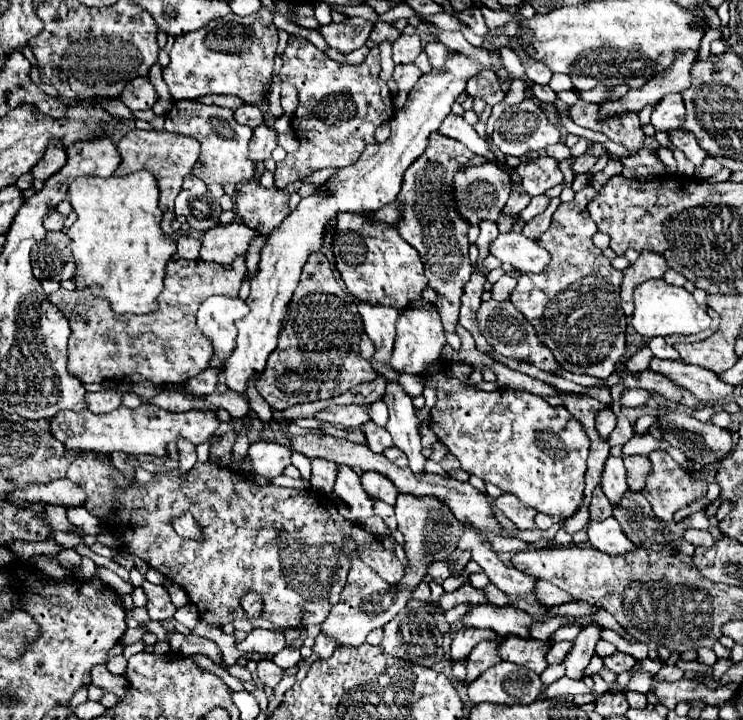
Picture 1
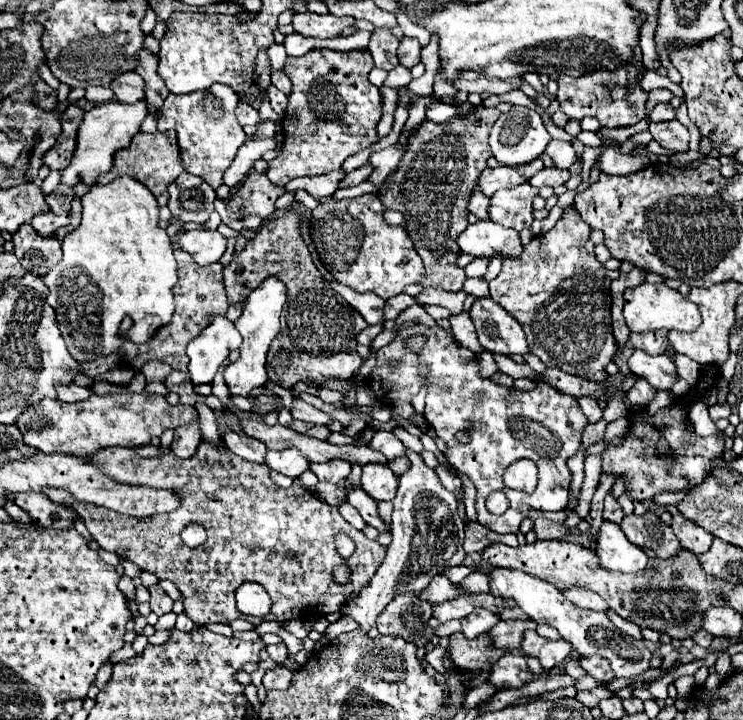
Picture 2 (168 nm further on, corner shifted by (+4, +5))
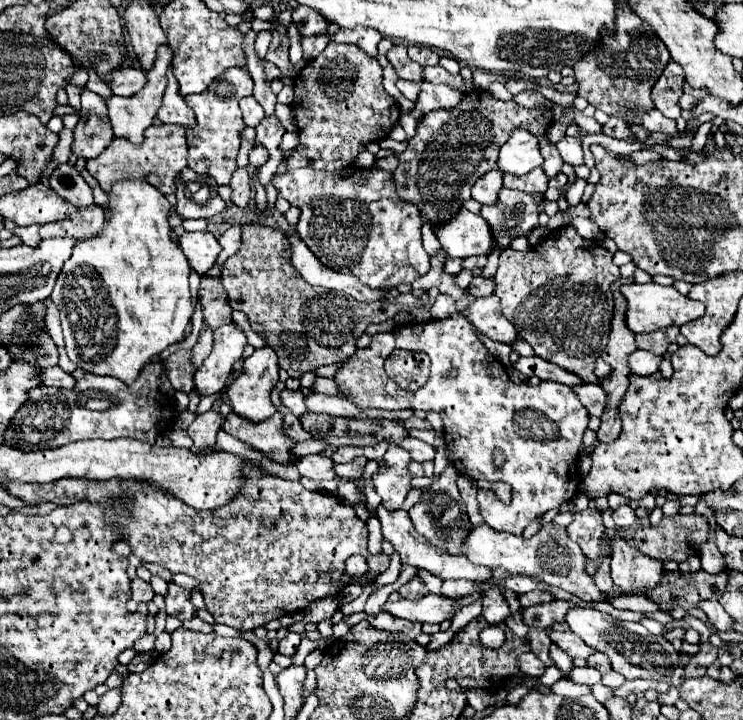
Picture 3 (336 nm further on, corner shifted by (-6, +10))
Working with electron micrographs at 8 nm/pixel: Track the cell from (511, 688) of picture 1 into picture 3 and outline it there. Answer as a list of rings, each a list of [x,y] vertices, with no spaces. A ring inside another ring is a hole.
[[[523,653],[519,657],[519,667],[521,667],[521,673],[531,677],[541,677],[545,673],[545,663],[537,659],[535,653]]]

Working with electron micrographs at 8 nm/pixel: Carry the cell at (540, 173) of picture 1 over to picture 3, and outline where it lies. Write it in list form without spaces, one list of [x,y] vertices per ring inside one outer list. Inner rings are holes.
[[[503,187],[493,205],[481,207],[483,219],[491,225],[491,231],[495,233],[493,249],[511,249],[511,241],[515,237],[525,235],[537,225],[539,201],[539,195]]]

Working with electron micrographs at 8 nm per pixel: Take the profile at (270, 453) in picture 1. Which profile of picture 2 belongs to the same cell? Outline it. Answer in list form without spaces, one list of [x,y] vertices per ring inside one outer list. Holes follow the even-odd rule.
[[[291,446],[285,450],[267,450],[265,464],[277,470],[279,474],[285,474],[291,478],[297,478],[301,472],[309,468],[309,460],[301,452],[293,450]]]

